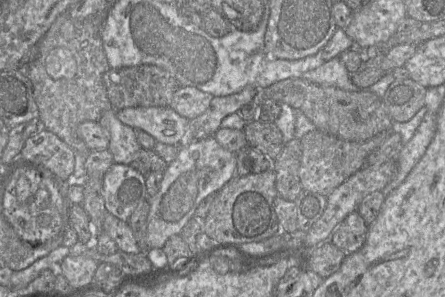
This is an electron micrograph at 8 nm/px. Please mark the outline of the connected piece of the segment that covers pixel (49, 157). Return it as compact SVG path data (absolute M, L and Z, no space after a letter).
M45 129L30 136L20 153L22 160L51 171L63 181L74 172L75 156L69 145Z

